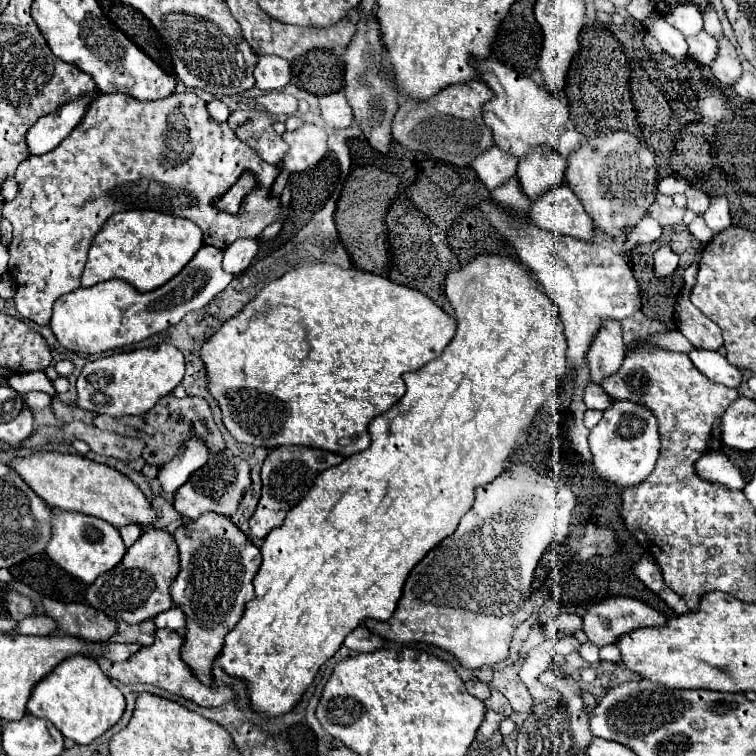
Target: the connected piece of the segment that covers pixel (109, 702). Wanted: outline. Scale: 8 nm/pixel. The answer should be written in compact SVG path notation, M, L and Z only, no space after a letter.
M71 656L51 672L51 676L43 678L31 700L27 702L27 712L37 718L51 720L59 732L77 742L91 744L91 740L105 734L111 726L115 726L125 710L125 698L121 690L103 674L99 664L89 656Z

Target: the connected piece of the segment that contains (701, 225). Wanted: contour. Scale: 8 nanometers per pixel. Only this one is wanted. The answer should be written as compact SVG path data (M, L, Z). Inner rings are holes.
M697 216L697 218L689 224L689 230L691 230L691 234L693 234L697 240L701 240L701 242L705 242L705 244L715 236L715 232L705 226L705 222L703 222L701 216Z

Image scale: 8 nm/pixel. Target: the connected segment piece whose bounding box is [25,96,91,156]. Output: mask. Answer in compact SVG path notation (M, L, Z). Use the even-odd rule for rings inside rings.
M85 96L83 100L73 100L71 104L59 108L59 112L51 112L49 116L39 118L39 122L33 124L25 136L29 154L41 156L51 152L79 124L89 104L91 104L91 98Z

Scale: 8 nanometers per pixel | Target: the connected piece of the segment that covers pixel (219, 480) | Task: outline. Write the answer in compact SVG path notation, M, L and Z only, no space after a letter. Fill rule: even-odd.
M211 456L211 460L203 468L199 468L199 472L193 472L191 480L187 480L183 488L179 488L173 506L181 516L189 520L197 520L207 512L215 512L229 518L237 512L241 498L249 486L251 486L251 476L249 476L249 464L245 460L237 456L223 456L217 460L215 456Z

